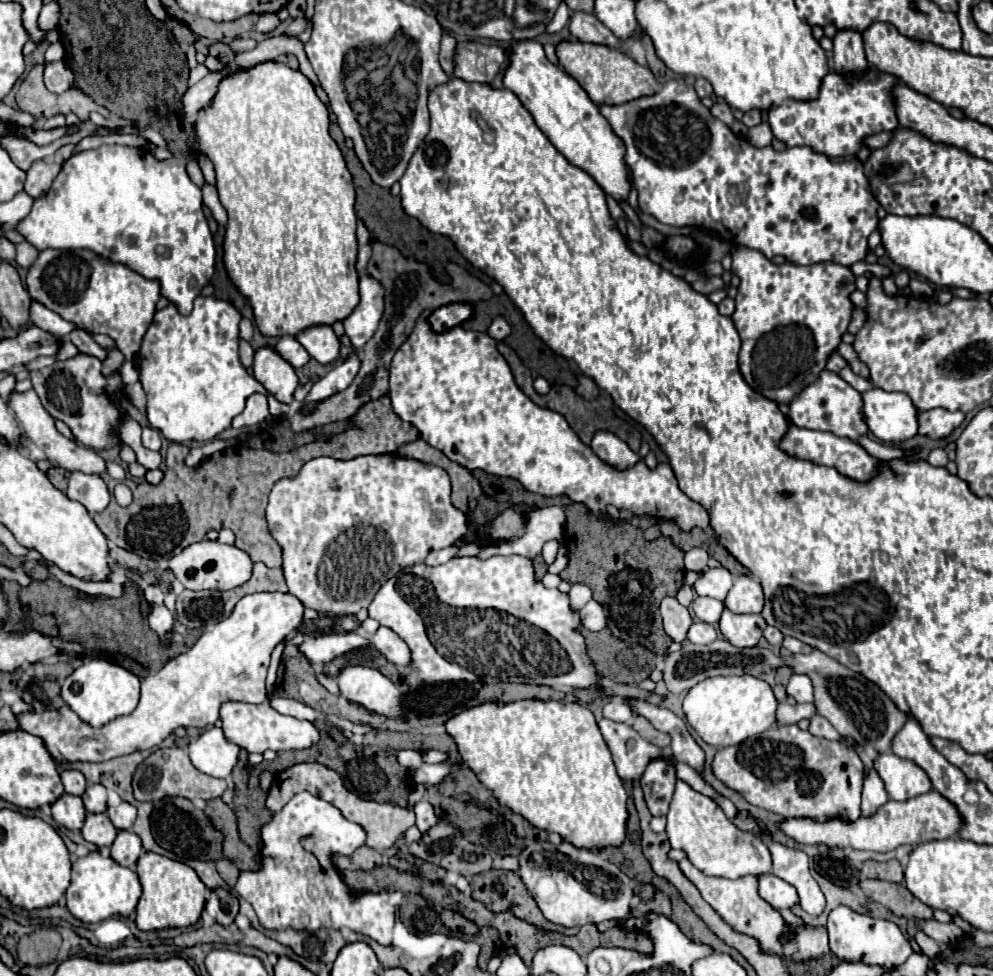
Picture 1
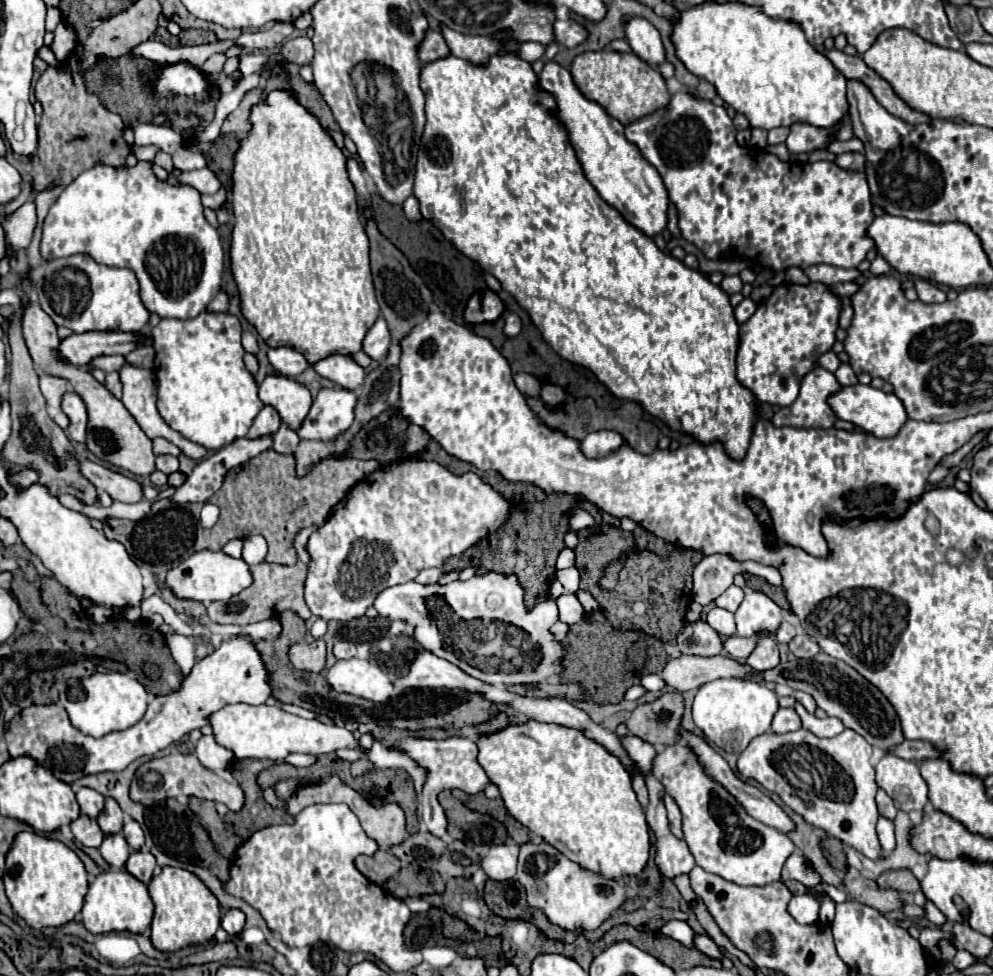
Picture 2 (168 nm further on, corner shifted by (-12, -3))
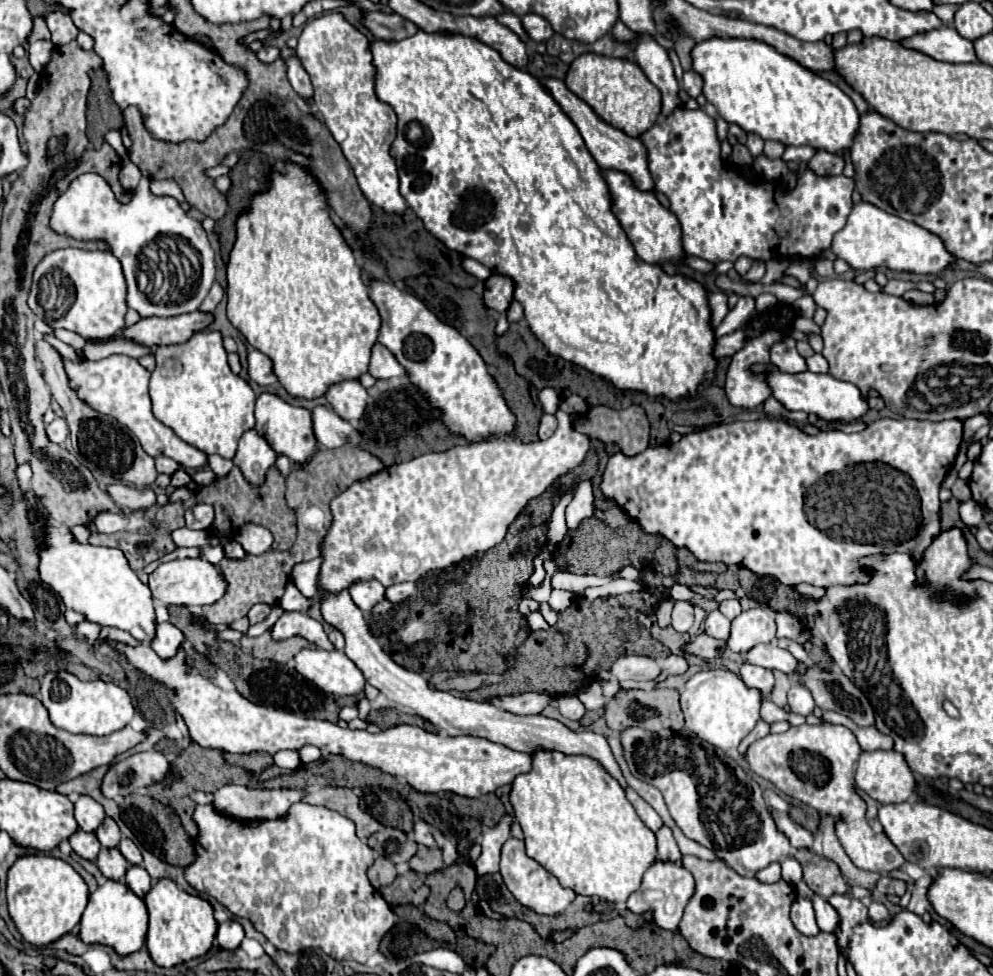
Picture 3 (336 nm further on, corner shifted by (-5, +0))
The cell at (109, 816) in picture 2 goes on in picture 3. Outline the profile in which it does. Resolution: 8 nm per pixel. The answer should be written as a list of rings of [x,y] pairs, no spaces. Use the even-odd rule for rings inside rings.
[[[105,817],[105,823],[95,831],[95,835],[101,841],[101,845],[109,847],[109,849],[117,847],[121,841],[121,831],[119,831],[117,823],[113,823],[113,819],[109,819],[109,817]]]

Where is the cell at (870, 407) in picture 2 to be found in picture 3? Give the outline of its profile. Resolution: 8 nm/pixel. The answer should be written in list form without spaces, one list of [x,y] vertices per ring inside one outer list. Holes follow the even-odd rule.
[[[751,365],[753,375],[765,375],[765,383],[769,385],[773,397],[789,411],[805,411],[815,413],[825,421],[857,421],[867,413],[867,401],[861,399],[861,393],[851,383],[833,379],[831,375],[819,375],[811,371],[803,373],[783,373],[775,365]]]

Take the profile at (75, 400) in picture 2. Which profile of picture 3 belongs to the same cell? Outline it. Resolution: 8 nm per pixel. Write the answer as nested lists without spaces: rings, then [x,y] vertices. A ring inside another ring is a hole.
[[[55,417],[55,419],[45,427],[45,431],[47,431],[49,441],[53,441],[53,443],[57,443],[57,445],[63,445],[65,439],[67,439],[67,435],[69,435],[69,427],[67,427],[67,423],[65,423],[63,417]]]

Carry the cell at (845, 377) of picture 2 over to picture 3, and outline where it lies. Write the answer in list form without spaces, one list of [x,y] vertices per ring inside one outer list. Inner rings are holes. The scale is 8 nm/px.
[[[819,353],[807,357],[805,363],[807,363],[807,369],[809,369],[811,373],[827,373],[827,363],[825,363],[825,359],[823,359]]]

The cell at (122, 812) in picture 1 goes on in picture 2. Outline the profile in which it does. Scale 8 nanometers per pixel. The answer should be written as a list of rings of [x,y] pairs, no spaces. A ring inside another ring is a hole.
[[[126,818],[124,828],[122,828],[122,836],[126,838],[126,842],[130,844],[132,850],[140,850],[144,846],[144,832],[142,832],[140,824],[132,818]]]

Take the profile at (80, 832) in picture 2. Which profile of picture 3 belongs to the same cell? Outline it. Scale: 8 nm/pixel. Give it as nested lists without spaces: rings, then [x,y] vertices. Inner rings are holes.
[[[79,829],[75,835],[69,837],[69,843],[71,843],[73,851],[75,851],[79,857],[89,859],[89,861],[95,861],[97,855],[99,855],[99,849],[101,849],[101,845],[97,843],[97,837],[95,837],[95,835],[89,835],[89,833],[81,831],[81,829]]]

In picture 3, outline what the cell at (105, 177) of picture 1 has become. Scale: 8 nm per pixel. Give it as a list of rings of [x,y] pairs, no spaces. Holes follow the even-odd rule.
[[[81,175],[77,177],[69,189],[57,199],[53,215],[51,215],[51,227],[57,233],[71,235],[75,239],[103,239],[109,243],[111,253],[121,261],[123,275],[127,279],[127,305],[135,309],[141,317],[173,317],[181,313],[197,311],[205,295],[209,293],[213,281],[215,281],[215,259],[213,249],[209,245],[207,233],[203,231],[201,223],[195,219],[189,219],[187,213],[179,207],[179,203],[173,197],[155,197],[149,191],[149,181],[143,177],[139,187],[133,193],[131,203],[123,205],[117,203],[113,197],[111,187],[101,179],[99,175]],[[157,235],[177,235],[189,241],[189,245],[199,253],[199,261],[203,267],[203,279],[199,279],[199,295],[167,295],[165,303],[153,303],[147,295],[143,295],[137,287],[137,269],[139,269],[139,255],[147,243],[151,243]]]

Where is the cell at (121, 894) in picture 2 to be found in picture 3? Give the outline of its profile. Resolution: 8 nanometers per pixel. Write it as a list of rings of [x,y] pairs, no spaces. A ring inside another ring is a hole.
[[[109,879],[95,893],[91,893],[79,923],[79,937],[85,943],[105,945],[111,947],[119,957],[127,957],[145,945],[145,935],[147,935],[147,907],[143,899],[129,891],[125,883]]]

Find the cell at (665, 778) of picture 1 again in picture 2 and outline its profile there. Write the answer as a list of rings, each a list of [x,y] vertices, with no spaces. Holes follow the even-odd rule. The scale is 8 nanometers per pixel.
[[[664,794],[664,804],[666,804],[666,810],[668,810],[668,820],[670,820],[672,834],[682,838],[682,814],[680,814],[678,804],[674,802],[674,798],[670,794]]]

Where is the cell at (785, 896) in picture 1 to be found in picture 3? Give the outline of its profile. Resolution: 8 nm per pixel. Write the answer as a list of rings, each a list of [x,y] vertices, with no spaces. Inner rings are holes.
[[[799,897],[791,907],[791,921],[793,925],[807,937],[815,937],[819,933],[819,927],[815,923],[815,911],[809,899]]]

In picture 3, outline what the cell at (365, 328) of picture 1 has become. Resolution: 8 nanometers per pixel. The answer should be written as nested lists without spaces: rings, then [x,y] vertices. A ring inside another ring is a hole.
[[[375,343],[369,373],[375,379],[391,379],[391,377],[405,377],[405,367],[393,357],[391,351],[381,347],[381,343]]]

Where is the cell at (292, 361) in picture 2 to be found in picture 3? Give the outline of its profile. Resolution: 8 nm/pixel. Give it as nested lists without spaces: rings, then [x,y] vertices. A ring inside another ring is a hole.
[[[251,349],[247,355],[247,371],[249,371],[249,377],[261,387],[277,381],[277,377],[273,375],[273,369],[271,369],[271,359],[257,349]]]

